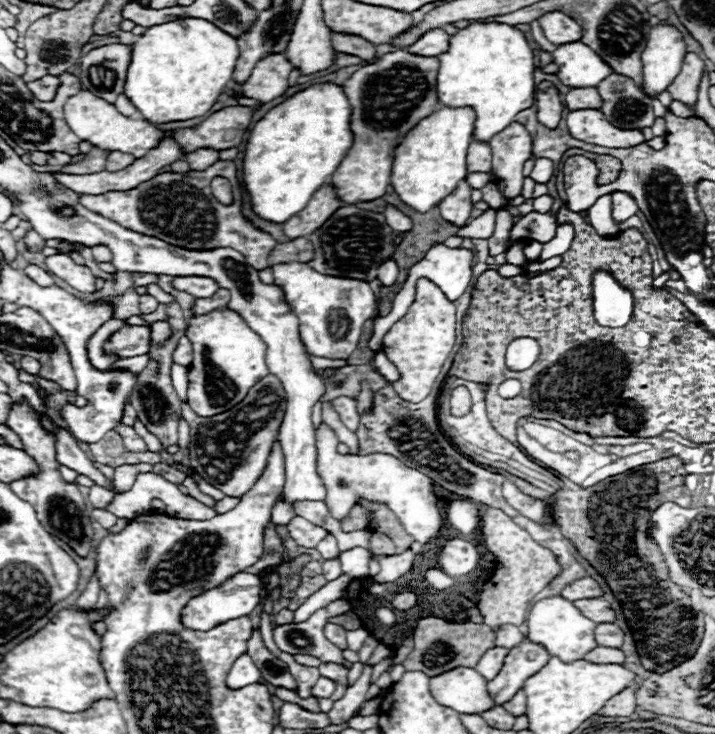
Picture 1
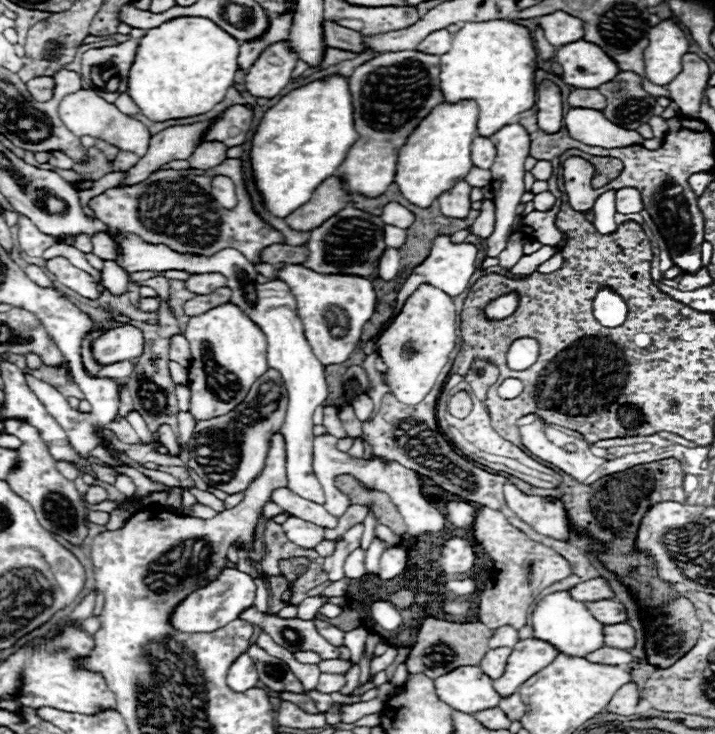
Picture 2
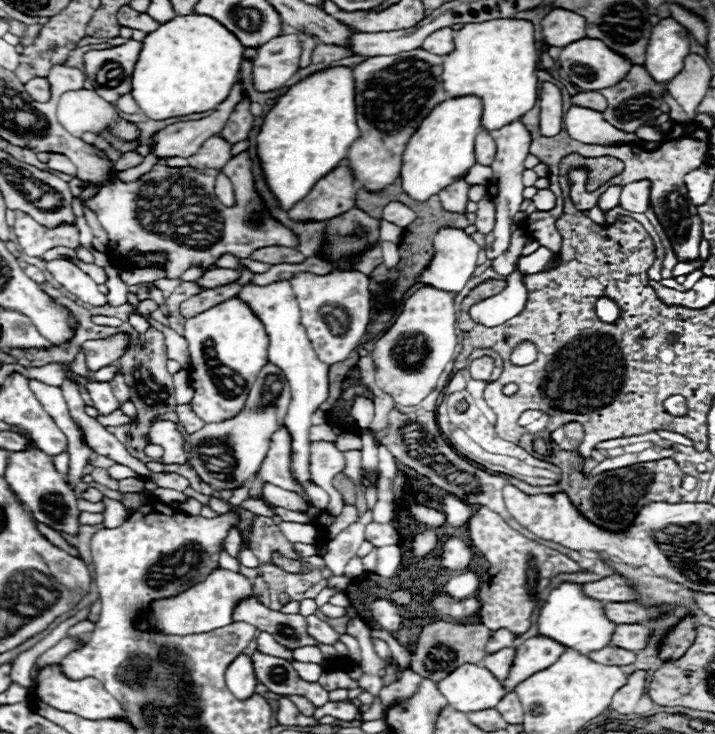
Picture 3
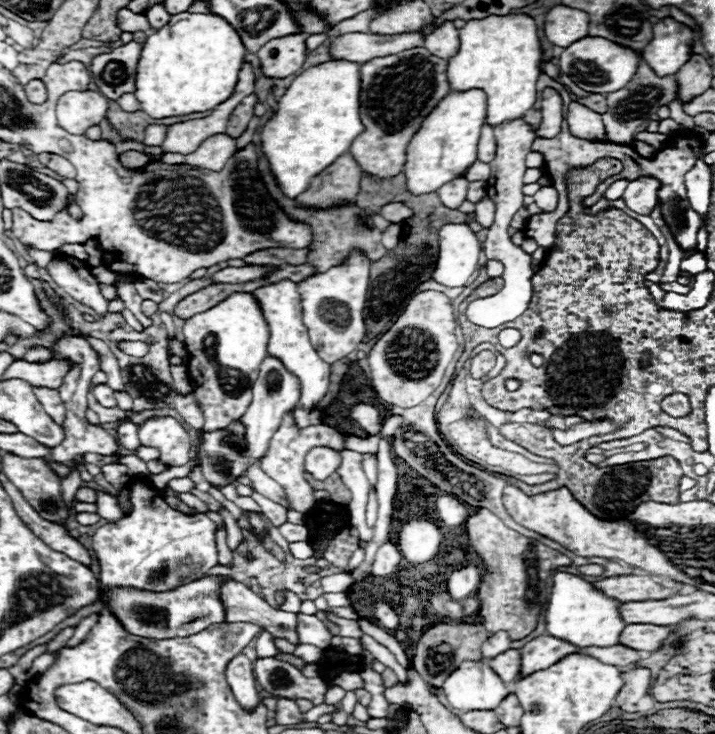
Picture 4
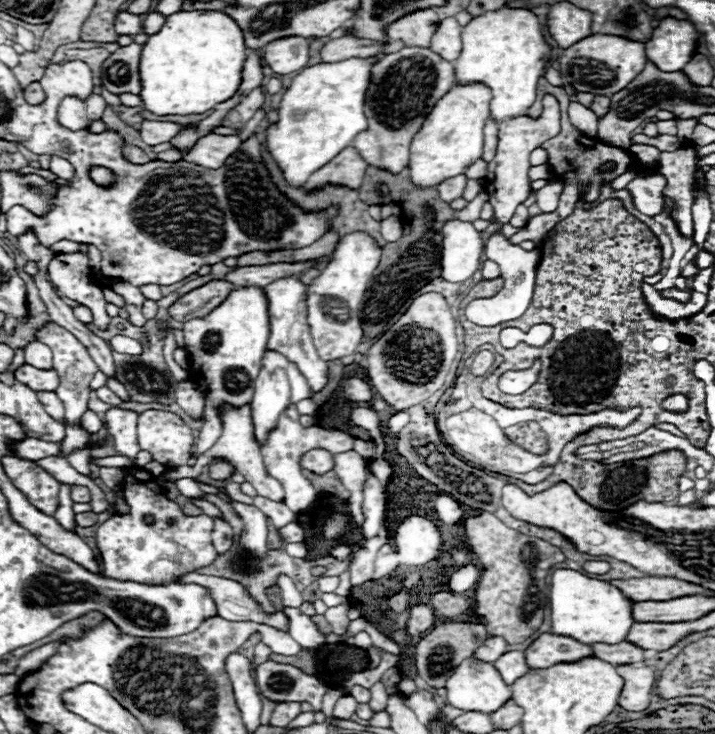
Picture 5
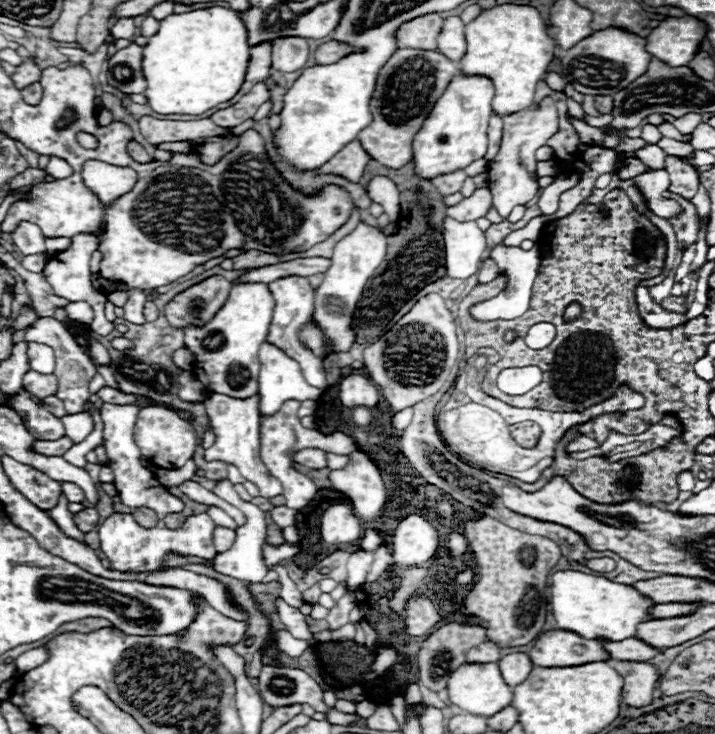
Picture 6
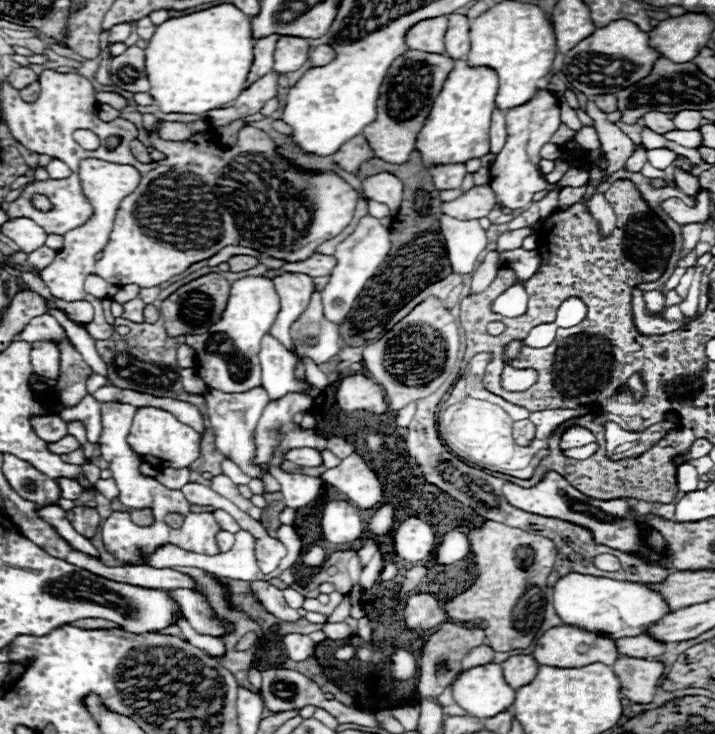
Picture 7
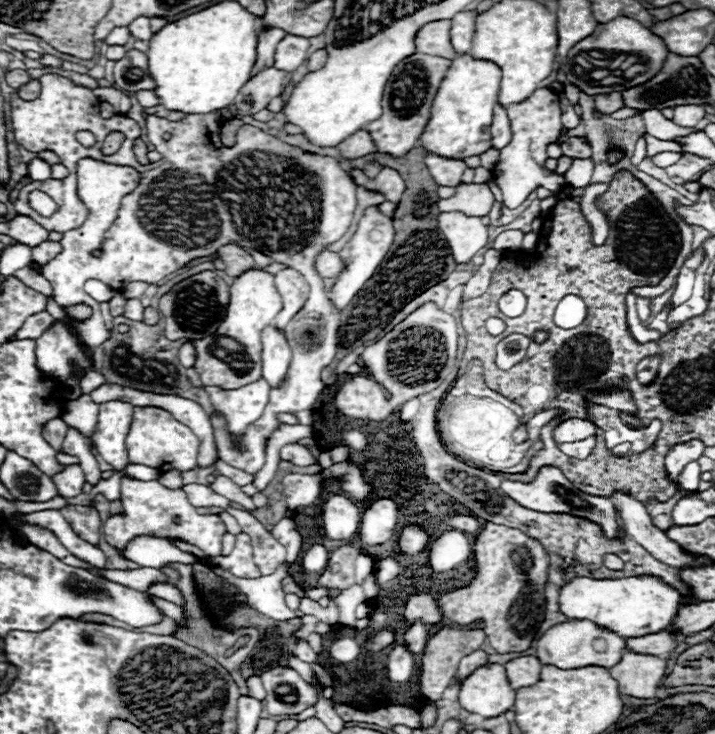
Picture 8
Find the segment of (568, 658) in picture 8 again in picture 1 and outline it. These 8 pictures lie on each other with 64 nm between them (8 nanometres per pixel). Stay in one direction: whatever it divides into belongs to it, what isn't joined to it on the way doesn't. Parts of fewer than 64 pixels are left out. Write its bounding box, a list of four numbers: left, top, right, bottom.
[488,640,552,706]

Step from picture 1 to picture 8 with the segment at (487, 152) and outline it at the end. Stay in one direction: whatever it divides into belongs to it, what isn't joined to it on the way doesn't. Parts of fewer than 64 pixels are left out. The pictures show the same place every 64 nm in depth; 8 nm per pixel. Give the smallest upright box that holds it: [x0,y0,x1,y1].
[492,104,512,150]

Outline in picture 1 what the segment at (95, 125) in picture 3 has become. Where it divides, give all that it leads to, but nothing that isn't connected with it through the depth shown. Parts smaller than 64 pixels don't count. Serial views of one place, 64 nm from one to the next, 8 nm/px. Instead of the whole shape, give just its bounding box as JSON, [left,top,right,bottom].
[64,90,164,158]

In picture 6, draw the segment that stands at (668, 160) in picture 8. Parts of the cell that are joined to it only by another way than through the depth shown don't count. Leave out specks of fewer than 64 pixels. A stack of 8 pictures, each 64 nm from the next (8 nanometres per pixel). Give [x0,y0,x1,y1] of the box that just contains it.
[634,146,668,170]

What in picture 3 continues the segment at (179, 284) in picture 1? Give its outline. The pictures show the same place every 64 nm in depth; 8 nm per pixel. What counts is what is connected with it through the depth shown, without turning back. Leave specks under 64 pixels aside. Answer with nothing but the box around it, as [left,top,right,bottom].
[198,268,238,290]

